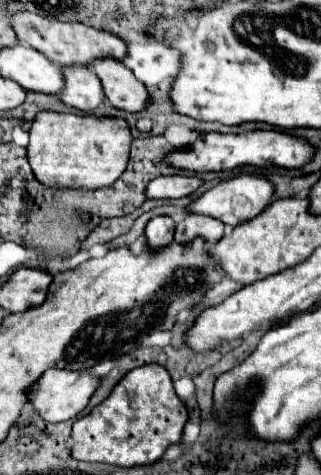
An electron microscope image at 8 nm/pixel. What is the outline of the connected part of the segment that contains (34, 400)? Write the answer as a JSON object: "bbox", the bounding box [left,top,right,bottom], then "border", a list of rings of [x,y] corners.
{"bbox":[26,369,98,423],"border":[[[48,369],[40,381],[36,381],[34,385],[30,385],[30,389],[26,391],[28,397],[28,405],[48,423],[60,423],[60,421],[68,421],[74,419],[90,401],[92,393],[98,387],[98,377],[86,373],[86,371],[66,371],[66,369]]]}

